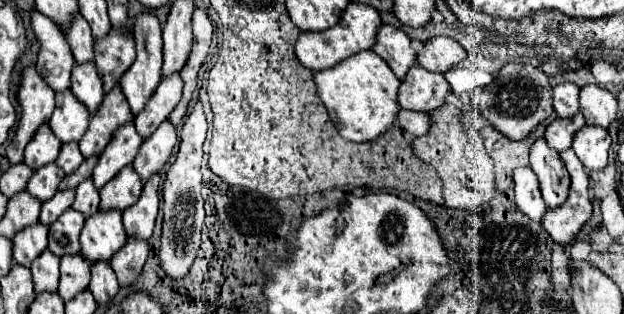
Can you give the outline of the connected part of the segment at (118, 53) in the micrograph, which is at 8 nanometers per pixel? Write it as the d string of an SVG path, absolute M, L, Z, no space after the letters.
M110 28L106 36L96 40L94 64L98 68L106 92L110 92L120 82L120 76L130 68L134 58L136 58L136 50L130 30Z

